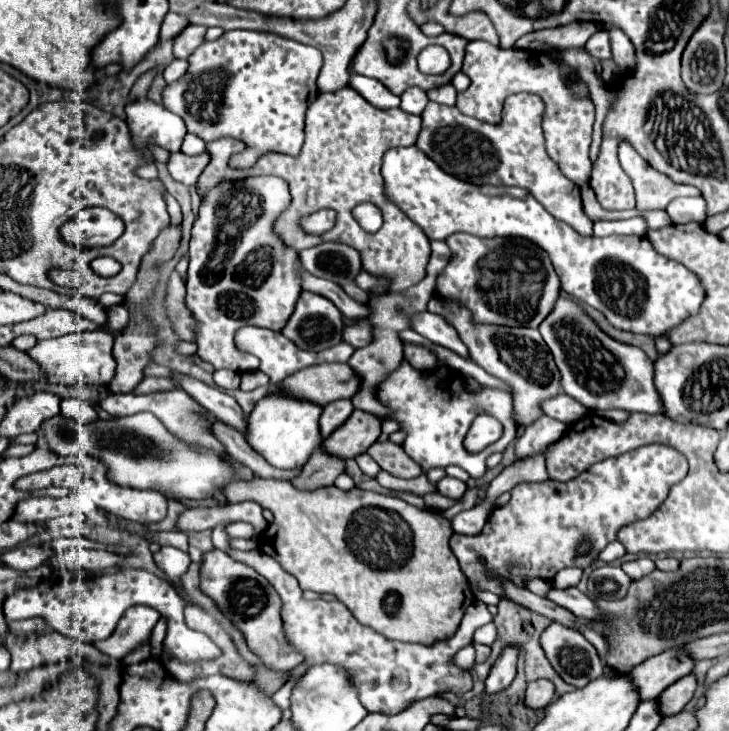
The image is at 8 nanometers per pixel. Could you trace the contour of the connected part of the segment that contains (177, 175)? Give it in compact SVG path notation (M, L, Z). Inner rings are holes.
M204 152L196 158L186 158L182 156L184 162L172 162L168 164L168 172L170 176L180 182L180 184L186 184L186 186L196 186L198 184L198 176L202 174L202 170L206 168L208 164L208 158L204 158Z

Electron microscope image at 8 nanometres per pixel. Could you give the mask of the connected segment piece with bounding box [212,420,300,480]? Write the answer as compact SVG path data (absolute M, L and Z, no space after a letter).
M214 420L212 430L214 430L216 438L226 446L228 454L232 458L236 458L238 462L246 464L248 468L252 468L254 476L276 478L276 480L294 480L296 476L300 476L300 470L276 470L274 466L270 466L254 448L250 448L246 436L240 434L238 430L234 430L232 426L226 426L226 424Z

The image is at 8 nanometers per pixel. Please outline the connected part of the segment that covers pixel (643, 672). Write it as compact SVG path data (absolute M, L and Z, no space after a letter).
M666 650L638 664L630 672L630 678L638 686L640 698L652 700L658 698L670 684L690 674L692 668L694 668L694 658L690 658L684 650Z

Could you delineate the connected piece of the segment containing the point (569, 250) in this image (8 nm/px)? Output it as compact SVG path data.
M416 146L390 148L384 154L382 176L386 180L386 196L424 230L430 242L446 240L456 232L480 238L522 236L532 240L550 254L562 290L602 312L614 328L660 336L688 316L694 316L706 296L700 280L682 264L660 256L648 238L580 236L568 224L550 216L528 190L468 184L446 174Z

